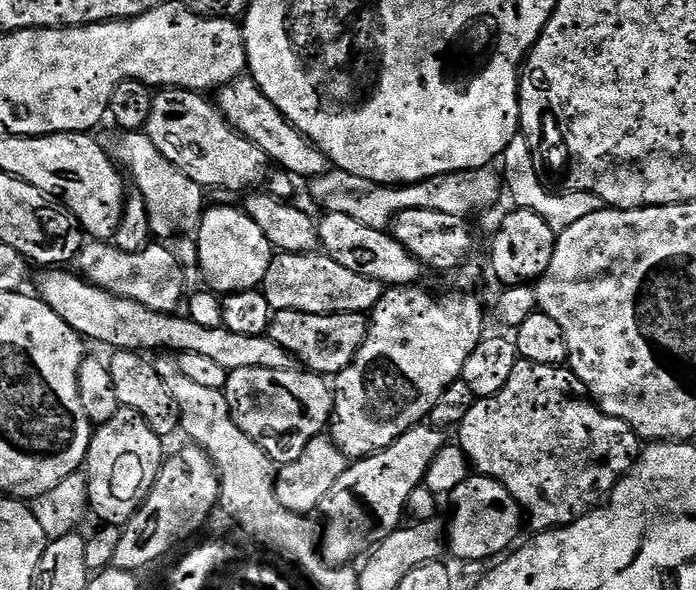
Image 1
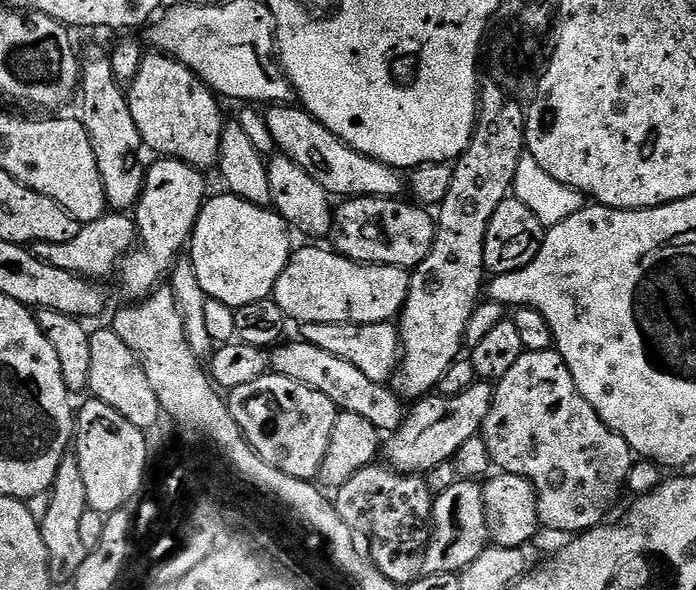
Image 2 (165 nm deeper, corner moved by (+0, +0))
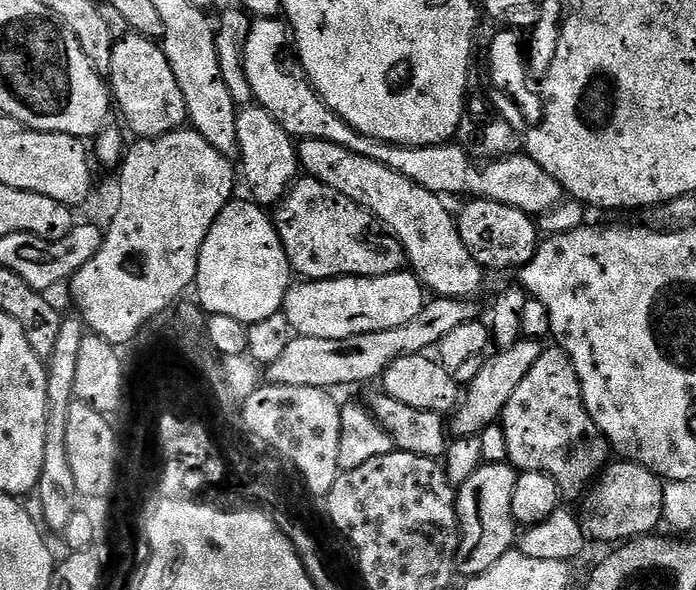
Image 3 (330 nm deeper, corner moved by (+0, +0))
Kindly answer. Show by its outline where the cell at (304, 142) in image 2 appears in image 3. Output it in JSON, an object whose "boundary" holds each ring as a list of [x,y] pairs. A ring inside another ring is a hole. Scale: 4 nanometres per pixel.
{"boundary":[[[301,140],[298,144],[298,151],[300,167],[307,175],[330,186],[330,190],[338,190],[338,194],[346,194],[346,198],[350,198],[358,206],[372,213],[393,236],[399,238],[401,246],[404,247],[407,267],[415,272],[420,283],[429,293],[459,300],[466,300],[477,295],[475,292],[484,284],[485,269],[481,268],[477,260],[473,258],[470,250],[466,250],[453,213],[452,216],[448,213],[448,208],[444,205],[447,203],[437,193],[418,186],[418,182],[410,182],[410,178],[402,178],[402,174],[390,170],[390,166],[382,166],[382,162],[374,162],[374,158],[356,156],[350,150],[334,142]]]}

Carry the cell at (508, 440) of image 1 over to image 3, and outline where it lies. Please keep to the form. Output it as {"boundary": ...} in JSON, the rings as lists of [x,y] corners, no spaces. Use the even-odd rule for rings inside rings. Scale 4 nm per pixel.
{"boundary":[[[549,346],[541,351],[538,362],[530,366],[506,402],[502,423],[508,463],[520,472],[544,472],[555,478],[565,501],[579,501],[609,463],[609,442],[590,418],[578,374],[561,348]]]}

